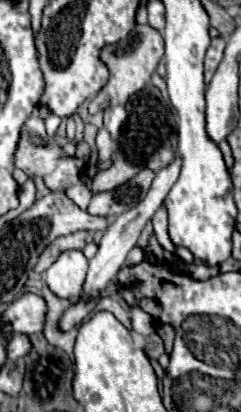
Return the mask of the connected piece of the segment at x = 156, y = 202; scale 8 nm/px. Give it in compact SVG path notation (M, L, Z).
M176 154L174 162L168 164L166 168L162 168L162 170L156 174L156 178L154 178L154 182L152 182L152 188L148 190L146 198L144 198L140 204L136 204L132 210L128 210L128 212L124 212L124 214L112 218L108 230L104 232L104 236L102 236L102 240L100 240L100 246L98 246L96 256L90 260L90 268L88 268L88 276L86 276L86 282L84 282L84 290L82 290L82 298L80 298L80 300L92 300L92 298L96 298L100 292L106 290L106 286L110 284L110 280L114 280L114 276L118 274L118 270L124 266L128 252L136 246L136 240L138 240L140 232L144 230L146 222L148 222L148 220L154 216L154 212L160 208L160 204L164 202L168 190L174 186L176 178L180 176L180 166L182 166L182 158L180 158L180 154Z

